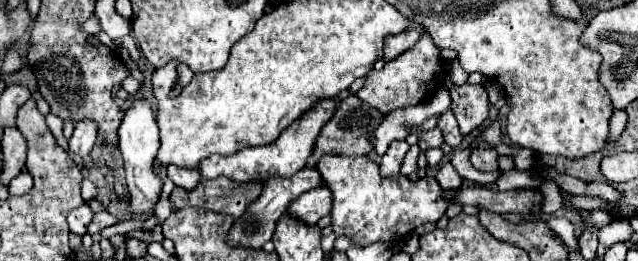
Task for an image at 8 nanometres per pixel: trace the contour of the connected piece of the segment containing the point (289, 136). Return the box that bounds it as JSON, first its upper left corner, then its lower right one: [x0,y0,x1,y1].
[199,98,337,184]

